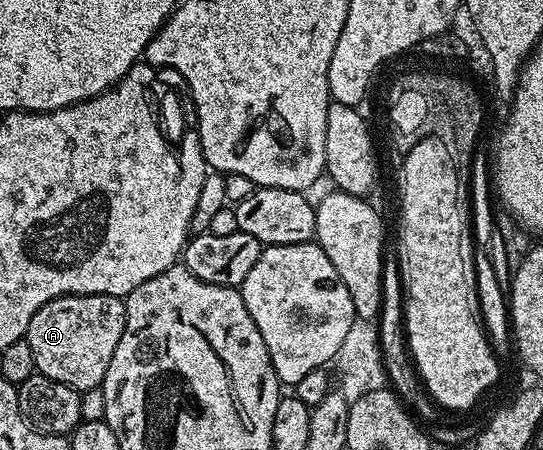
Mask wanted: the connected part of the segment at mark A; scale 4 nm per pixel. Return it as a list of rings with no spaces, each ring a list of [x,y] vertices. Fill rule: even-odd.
[[[63,295],[42,305],[38,313],[30,317],[26,336],[34,353],[37,372],[54,381],[62,381],[62,385],[70,385],[81,393],[91,387],[100,387],[106,377],[110,357],[114,357],[114,349],[118,349],[118,341],[124,332],[124,305],[125,300],[119,295]]]

